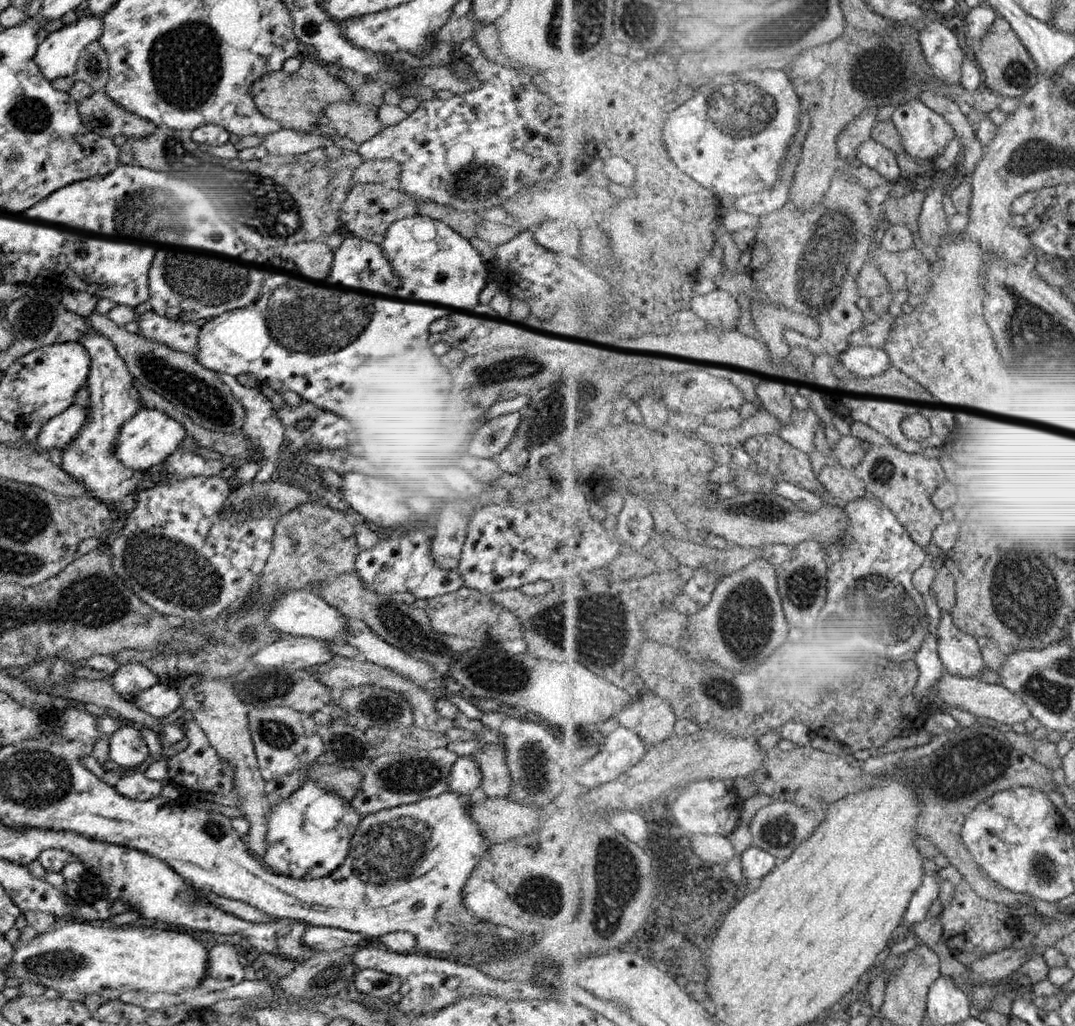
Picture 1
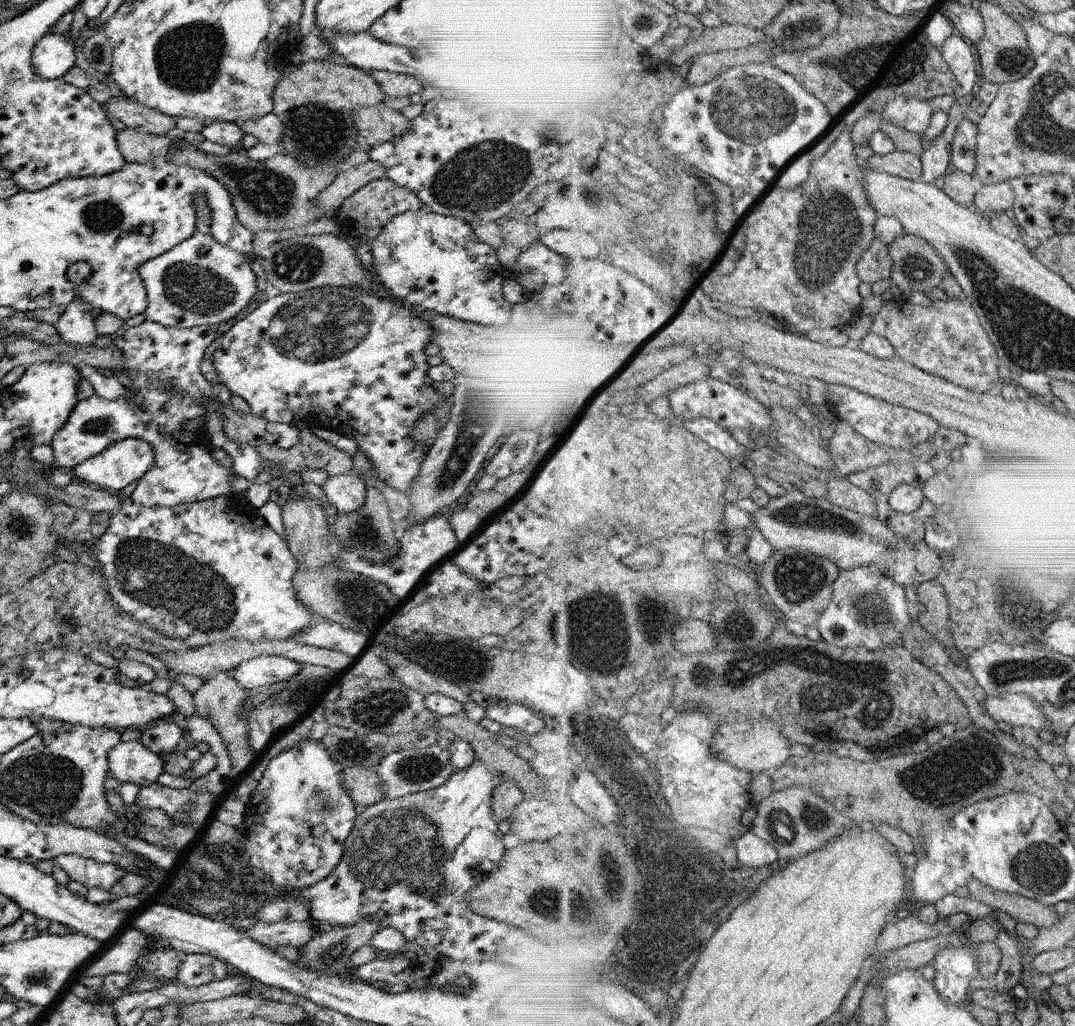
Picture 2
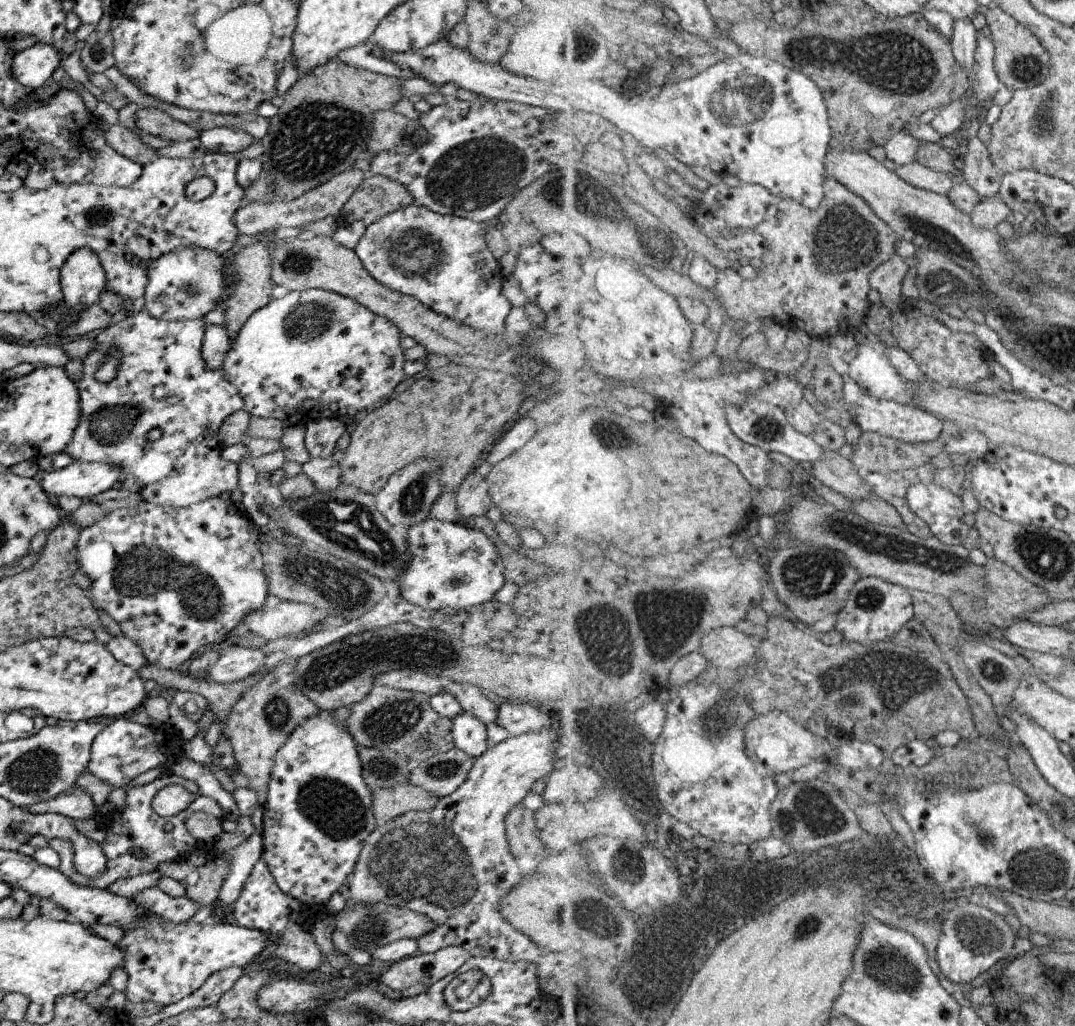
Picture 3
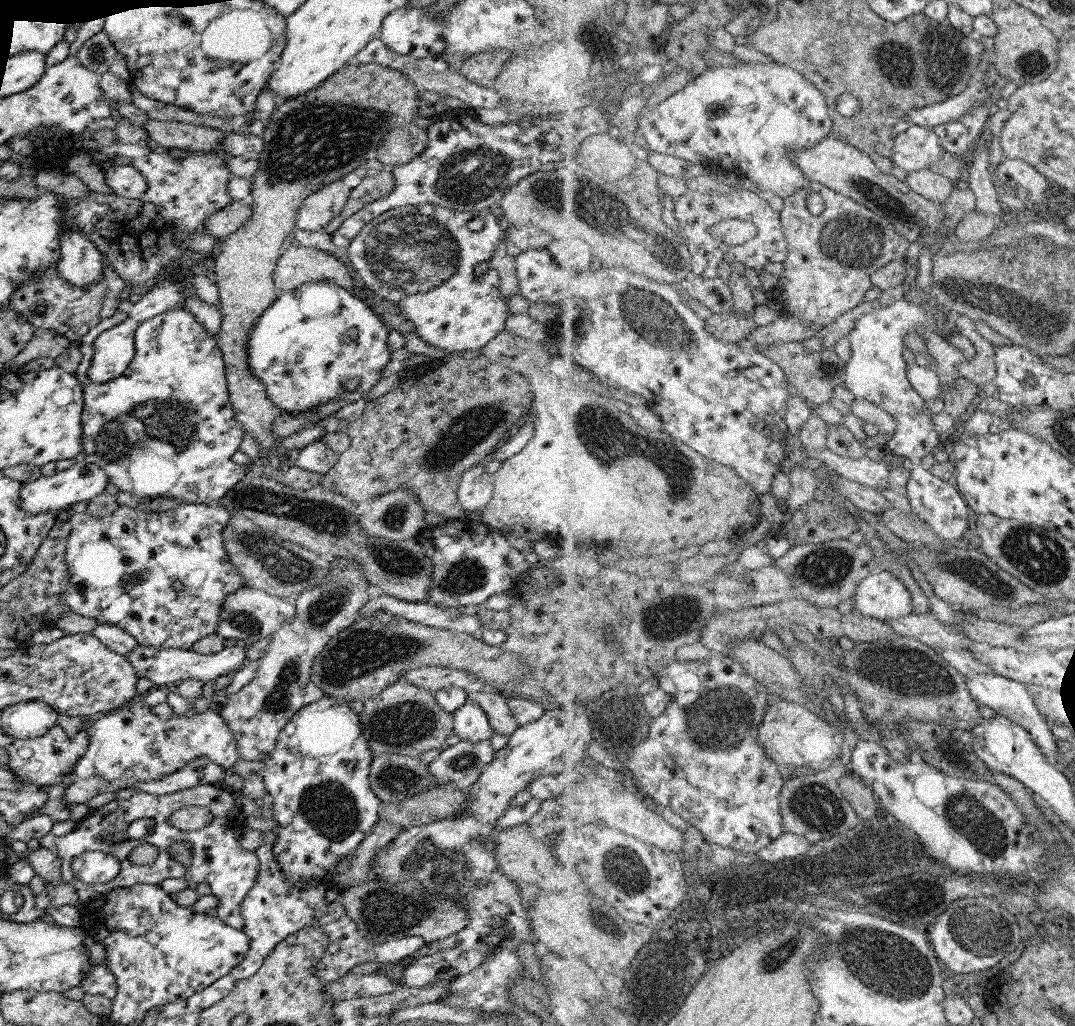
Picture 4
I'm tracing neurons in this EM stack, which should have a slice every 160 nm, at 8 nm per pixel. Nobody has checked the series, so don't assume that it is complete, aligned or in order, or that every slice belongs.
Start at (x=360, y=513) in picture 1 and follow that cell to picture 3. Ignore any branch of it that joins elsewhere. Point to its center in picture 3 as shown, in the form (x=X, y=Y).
(x=324, y=473)

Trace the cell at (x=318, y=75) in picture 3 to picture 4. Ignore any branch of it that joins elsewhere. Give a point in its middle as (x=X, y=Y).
(x=317, y=138)

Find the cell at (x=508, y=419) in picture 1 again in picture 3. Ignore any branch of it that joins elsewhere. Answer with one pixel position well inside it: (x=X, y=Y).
(x=515, y=439)

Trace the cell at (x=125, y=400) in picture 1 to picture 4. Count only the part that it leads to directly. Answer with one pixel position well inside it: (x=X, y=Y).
(x=80, y=264)

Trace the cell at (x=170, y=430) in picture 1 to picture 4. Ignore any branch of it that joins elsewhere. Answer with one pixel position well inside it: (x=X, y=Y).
(x=82, y=482)

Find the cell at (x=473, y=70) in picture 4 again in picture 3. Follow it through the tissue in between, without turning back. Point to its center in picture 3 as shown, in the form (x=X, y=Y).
(x=489, y=37)

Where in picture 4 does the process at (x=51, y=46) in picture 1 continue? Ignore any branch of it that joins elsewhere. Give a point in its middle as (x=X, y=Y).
(x=17, y=74)

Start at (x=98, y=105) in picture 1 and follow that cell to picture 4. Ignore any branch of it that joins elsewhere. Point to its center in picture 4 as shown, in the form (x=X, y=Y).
(x=166, y=135)

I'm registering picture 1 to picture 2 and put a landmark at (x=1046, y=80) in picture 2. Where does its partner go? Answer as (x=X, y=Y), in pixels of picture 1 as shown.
(x=1053, y=92)

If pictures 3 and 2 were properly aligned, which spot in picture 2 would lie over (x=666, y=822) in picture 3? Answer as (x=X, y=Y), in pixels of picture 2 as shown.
(x=662, y=819)

